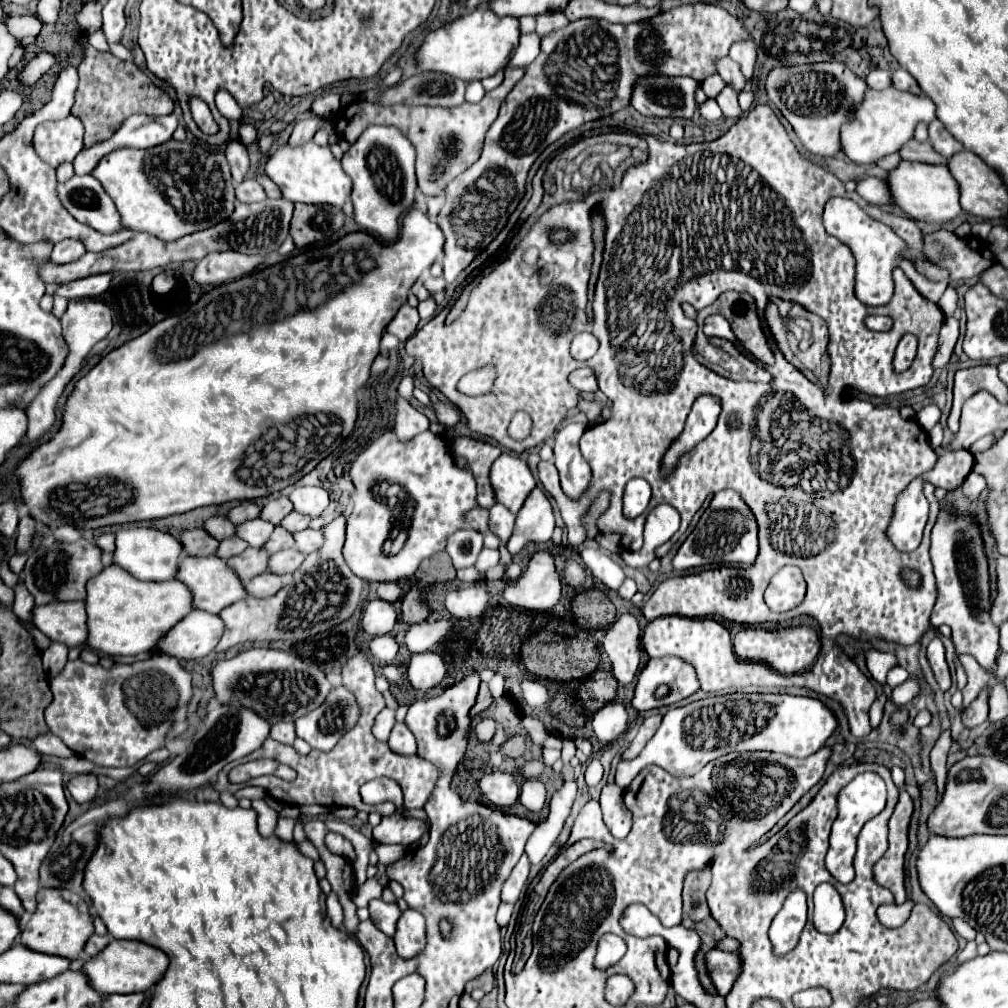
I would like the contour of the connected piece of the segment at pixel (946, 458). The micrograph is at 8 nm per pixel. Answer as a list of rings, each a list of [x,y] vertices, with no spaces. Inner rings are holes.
[[[943,446],[936,448],[935,451],[938,460],[925,479],[931,481],[935,487],[955,491],[973,469],[973,455],[968,450],[948,451]]]

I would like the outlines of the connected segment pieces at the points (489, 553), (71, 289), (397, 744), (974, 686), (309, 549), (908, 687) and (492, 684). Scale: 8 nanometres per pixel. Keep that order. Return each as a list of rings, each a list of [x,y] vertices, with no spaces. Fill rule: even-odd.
[[[483,549],[483,551],[479,553],[479,559],[477,559],[475,567],[485,573],[487,569],[495,567],[497,563],[499,563],[499,551],[497,551],[497,549]]]
[[[103,273],[103,275],[91,275],[85,279],[77,279],[65,285],[59,285],[55,289],[53,295],[61,295],[65,299],[83,299],[83,297],[99,297],[101,293],[105,293],[109,289],[111,283],[111,275]]]
[[[397,723],[391,731],[391,737],[389,737],[389,747],[393,751],[397,751],[399,755],[413,755],[417,751],[417,743],[415,743],[415,737],[413,733],[407,729],[405,723]]]
[[[959,655],[959,663],[963,665],[965,669],[965,675],[967,675],[967,685],[963,689],[963,707],[967,707],[977,695],[979,691],[987,685],[989,689],[993,687],[995,683],[995,675],[987,675],[983,671],[983,667],[971,657],[971,655]]]
[[[303,529],[303,531],[295,533],[293,539],[295,539],[295,549],[301,551],[303,555],[313,553],[323,545],[323,533],[321,531],[313,531],[313,529]]]
[[[909,677],[905,683],[901,683],[901,685],[897,685],[893,691],[891,691],[891,703],[897,707],[897,709],[901,709],[901,707],[905,707],[907,703],[911,703],[911,699],[915,697],[919,693],[919,685],[917,685],[917,681],[915,681],[915,677]]]
[[[495,673],[493,675],[493,679],[489,681],[489,691],[491,691],[491,697],[493,699],[497,699],[497,697],[501,697],[501,695],[505,695],[505,679],[503,679],[503,675],[499,675],[499,673]]]

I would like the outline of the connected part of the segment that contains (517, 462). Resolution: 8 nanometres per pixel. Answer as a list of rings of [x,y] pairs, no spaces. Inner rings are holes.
[[[501,453],[499,459],[495,459],[489,479],[495,491],[495,501],[503,503],[511,513],[517,513],[531,489],[537,487],[527,463],[511,453]]]

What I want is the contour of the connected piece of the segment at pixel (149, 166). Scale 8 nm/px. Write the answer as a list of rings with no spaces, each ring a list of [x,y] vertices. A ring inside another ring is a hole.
[[[171,139],[167,143],[161,143],[159,147],[151,147],[147,151],[121,147],[119,151],[111,151],[109,155],[105,155],[97,163],[97,167],[91,175],[101,183],[101,187],[107,191],[107,195],[113,199],[113,203],[121,215],[121,223],[125,223],[125,227],[129,227],[133,231],[147,231],[163,241],[175,241],[193,231],[207,229],[215,223],[219,223],[221,219],[229,217],[235,207],[231,171],[229,171],[229,163],[227,163],[223,151],[209,151],[209,149],[205,149],[197,143],[189,143],[189,141],[179,143],[179,141]]]

